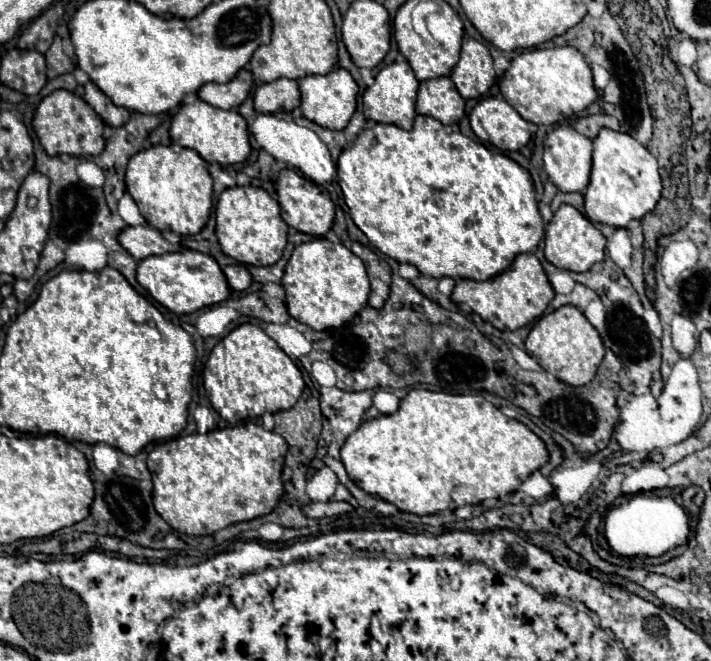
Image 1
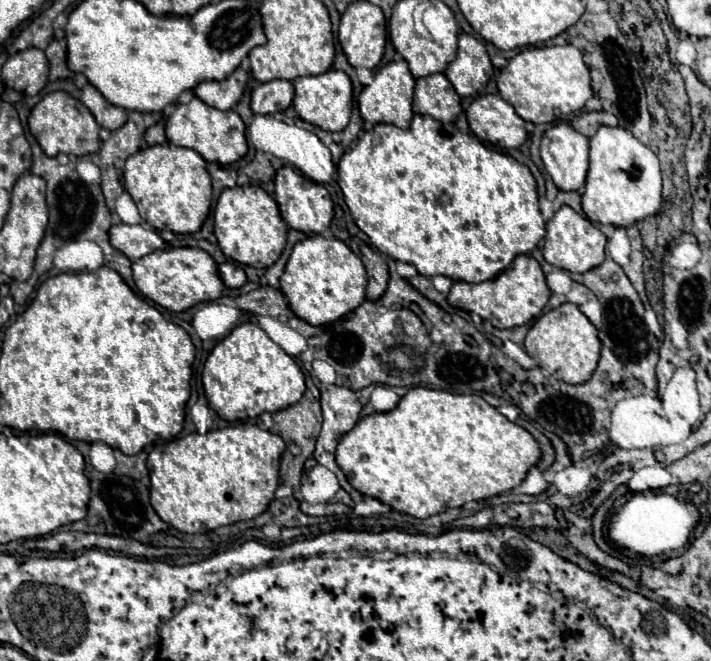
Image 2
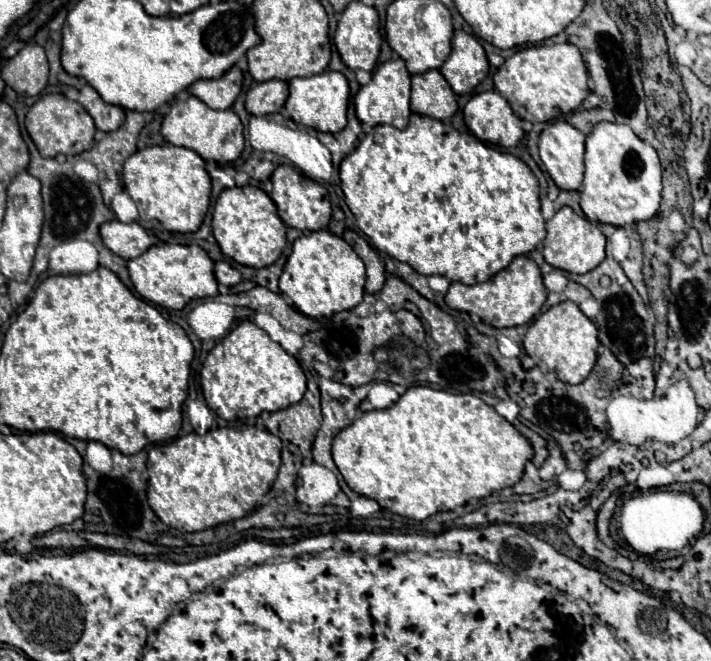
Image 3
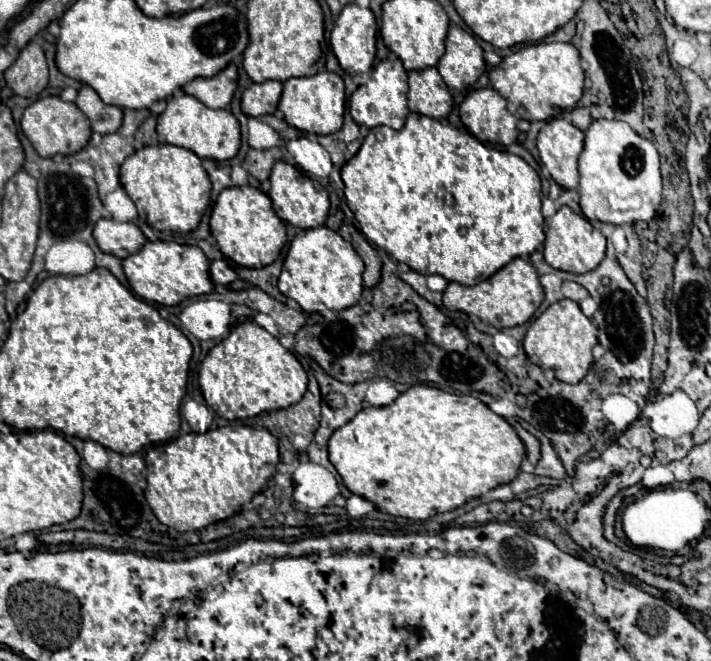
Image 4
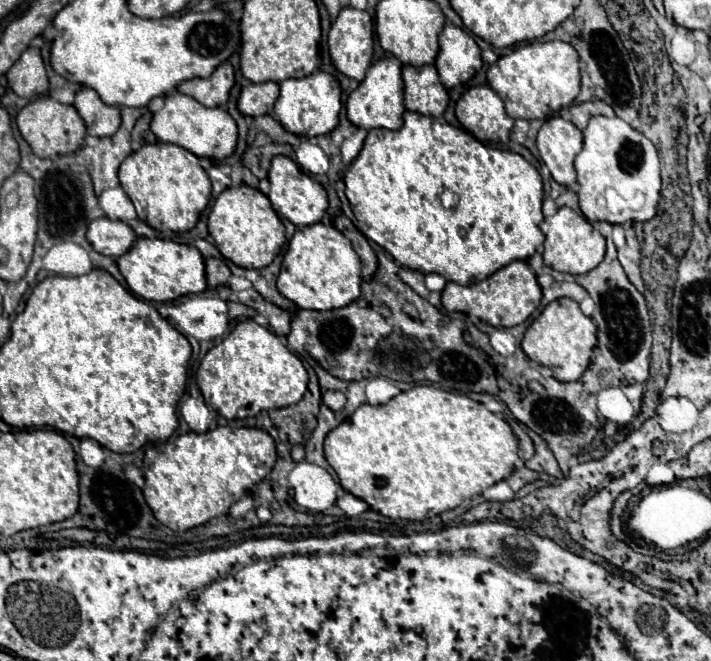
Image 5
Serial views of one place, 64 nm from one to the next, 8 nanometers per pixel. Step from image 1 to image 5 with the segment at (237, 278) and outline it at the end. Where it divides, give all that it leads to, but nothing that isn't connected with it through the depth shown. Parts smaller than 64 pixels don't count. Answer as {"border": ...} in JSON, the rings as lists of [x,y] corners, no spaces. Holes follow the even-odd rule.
{"border":[[[208,258],[206,260],[206,282],[210,288],[222,286],[230,278],[230,270],[220,258]]]}

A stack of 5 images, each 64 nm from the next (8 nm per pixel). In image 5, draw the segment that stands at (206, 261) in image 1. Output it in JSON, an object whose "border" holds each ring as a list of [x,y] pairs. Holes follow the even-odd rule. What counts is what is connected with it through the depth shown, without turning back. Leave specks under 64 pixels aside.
{"border":[[[136,238],[130,250],[116,258],[116,264],[128,288],[148,302],[170,302],[178,296],[198,294],[206,290],[204,258],[194,246],[160,238]]]}

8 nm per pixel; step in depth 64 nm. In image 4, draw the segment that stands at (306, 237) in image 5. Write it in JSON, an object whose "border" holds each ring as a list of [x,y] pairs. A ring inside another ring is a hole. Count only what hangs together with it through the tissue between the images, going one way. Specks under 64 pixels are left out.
{"border":[[[326,226],[300,230],[290,242],[282,274],[278,278],[278,290],[298,302],[304,312],[344,310],[354,306],[362,296],[362,272],[364,262],[336,230]]]}

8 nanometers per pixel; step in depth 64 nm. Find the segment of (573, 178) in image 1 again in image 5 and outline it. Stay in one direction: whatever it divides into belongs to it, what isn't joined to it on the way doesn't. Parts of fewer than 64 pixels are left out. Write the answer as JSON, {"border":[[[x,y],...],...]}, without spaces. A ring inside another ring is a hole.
{"border":[[[550,116],[538,130],[536,146],[542,162],[558,184],[570,186],[576,182],[572,162],[582,150],[582,132],[572,122],[562,116]]]}

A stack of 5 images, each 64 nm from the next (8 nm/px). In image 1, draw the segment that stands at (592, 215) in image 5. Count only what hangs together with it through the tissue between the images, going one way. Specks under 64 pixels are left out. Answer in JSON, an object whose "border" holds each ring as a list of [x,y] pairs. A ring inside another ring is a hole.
{"border":[[[602,128],[592,140],[592,172],[584,194],[584,210],[592,222],[626,228],[632,220],[642,220],[661,198],[662,178],[656,158],[630,134]]]}

